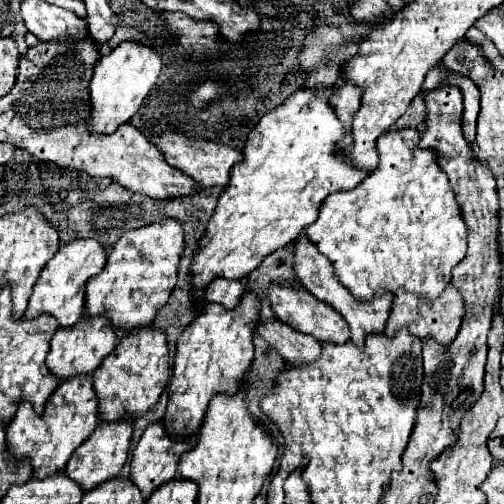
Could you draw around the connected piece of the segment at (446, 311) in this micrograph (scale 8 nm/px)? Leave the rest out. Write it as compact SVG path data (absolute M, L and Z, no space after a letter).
M452 284L442 294L442 298L438 298L438 302L432 302L432 304L424 302L422 298L416 298L414 294L404 294L404 290L398 290L394 294L394 306L392 306L392 314L388 318L384 334L386 336L394 336L402 326L406 326L408 332L414 334L414 336L418 336L420 340L424 340L424 338L430 336L438 344L446 346L446 344L450 344L456 338L460 322L462 322L462 316L464 316L464 302L462 302L460 294L456 290L452 290Z

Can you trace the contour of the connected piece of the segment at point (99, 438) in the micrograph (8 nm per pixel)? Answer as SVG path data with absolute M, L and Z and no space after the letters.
M118 420L118 422L98 422L96 430L76 448L70 456L66 470L68 476L84 490L90 490L90 486L98 486L102 480L110 480L120 474L126 458L128 458L128 448L130 448L130 438L132 438L132 420Z

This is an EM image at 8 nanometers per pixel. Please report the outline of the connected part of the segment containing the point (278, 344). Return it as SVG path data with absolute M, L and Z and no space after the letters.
M278 320L260 326L260 336L270 346L274 346L284 356L284 360L292 366L312 364L322 354L322 344L318 340L302 332L296 332L294 328Z

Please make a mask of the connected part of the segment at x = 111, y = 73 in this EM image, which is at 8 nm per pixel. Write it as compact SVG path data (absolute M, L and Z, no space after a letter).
M122 42L110 54L102 56L94 68L90 82L90 102L92 102L92 132L112 134L118 126L130 122L138 112L140 104L156 84L162 70L162 52L156 46L146 46L142 42Z

